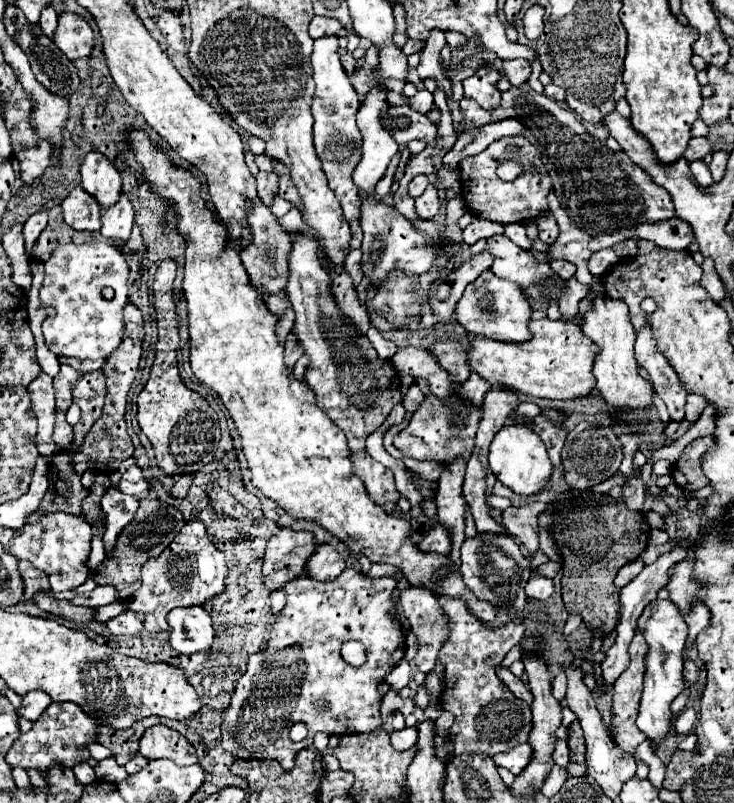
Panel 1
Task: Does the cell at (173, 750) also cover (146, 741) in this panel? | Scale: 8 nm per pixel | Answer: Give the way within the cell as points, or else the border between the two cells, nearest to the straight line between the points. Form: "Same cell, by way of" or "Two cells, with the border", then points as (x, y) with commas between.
Same cell, by way of (156, 750)

